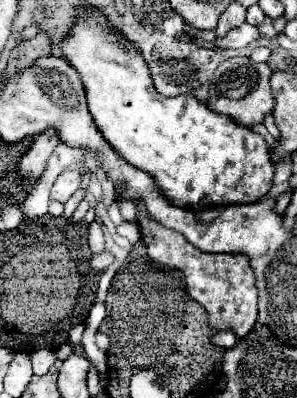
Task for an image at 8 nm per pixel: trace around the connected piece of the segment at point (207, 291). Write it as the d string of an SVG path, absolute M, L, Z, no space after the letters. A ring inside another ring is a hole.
M137 200L137 212L139 212L141 240L147 246L149 258L159 264L179 268L183 272L187 282L187 292L193 296L195 302L203 304L209 314L209 326L217 332L231 330L235 332L237 340L241 340L241 336L247 336L257 322L257 286L255 286L255 274L249 266L247 256L205 254L193 244L189 244L187 240L163 240L165 236L173 236L173 230L155 222L147 214L143 200Z

